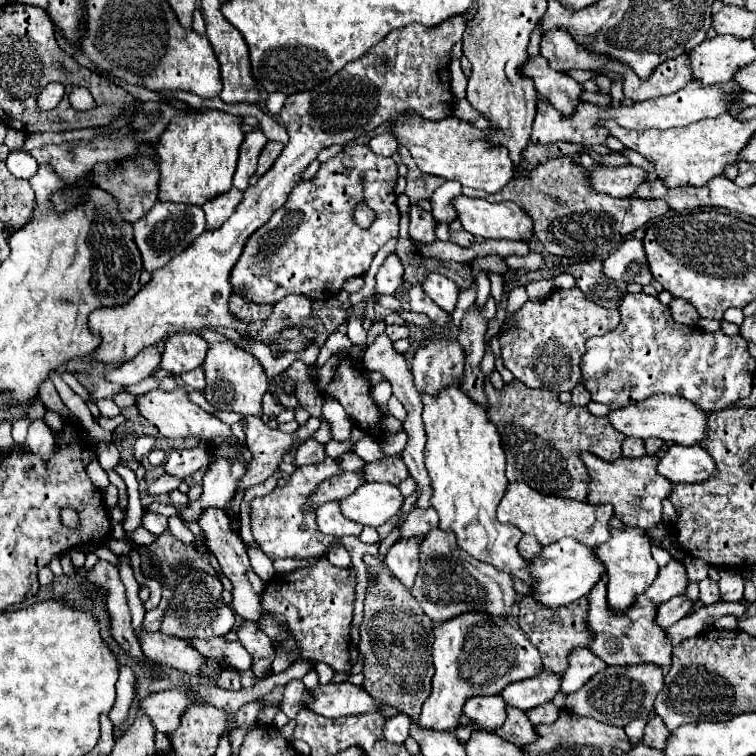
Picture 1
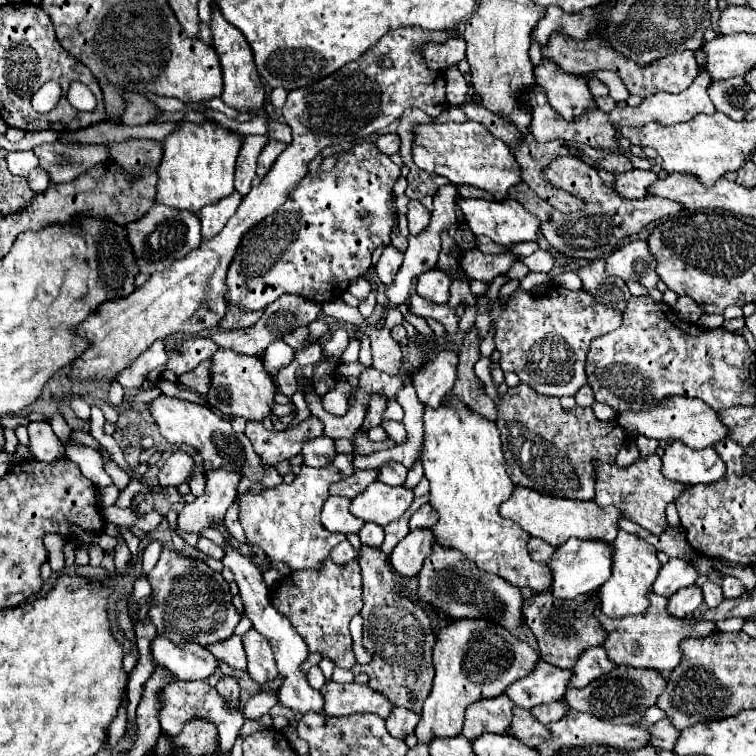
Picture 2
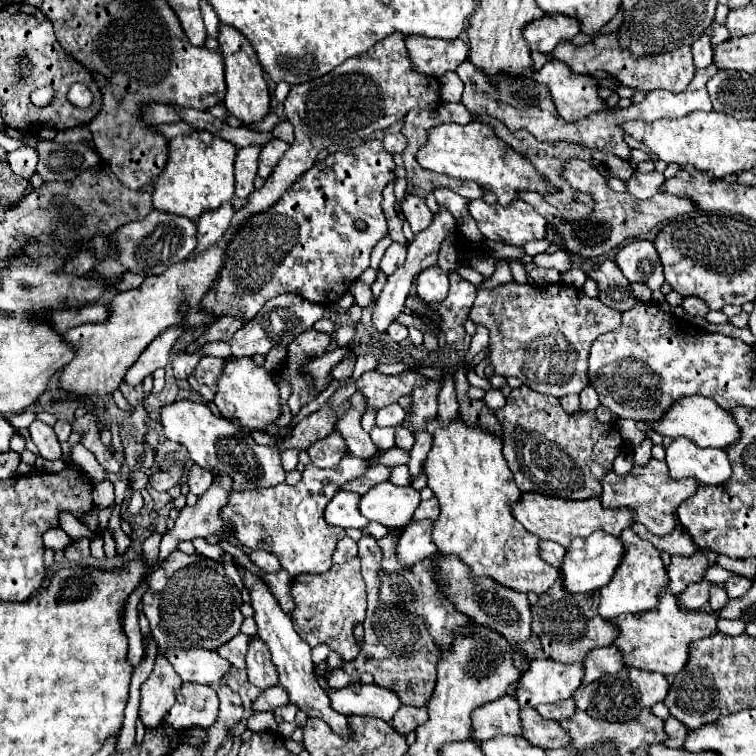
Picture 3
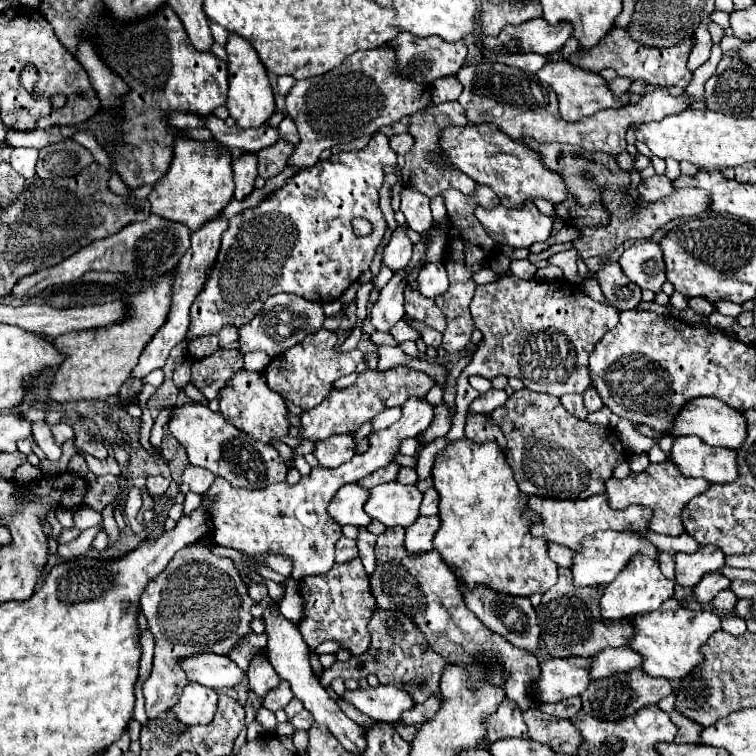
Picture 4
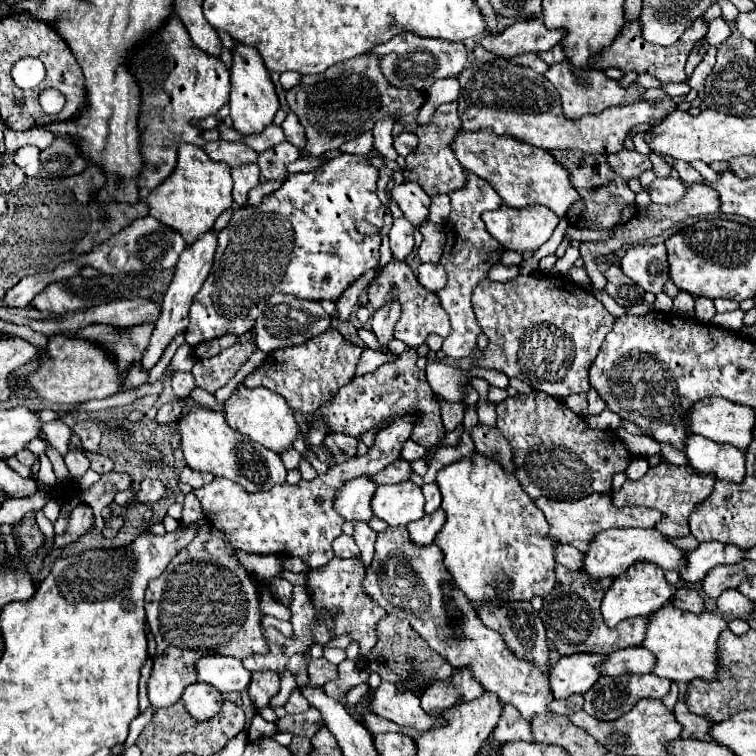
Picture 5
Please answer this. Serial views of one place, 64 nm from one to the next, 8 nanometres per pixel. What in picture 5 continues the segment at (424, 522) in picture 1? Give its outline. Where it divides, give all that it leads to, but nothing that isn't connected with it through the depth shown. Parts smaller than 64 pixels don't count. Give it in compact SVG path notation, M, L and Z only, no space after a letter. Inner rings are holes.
M430 482L430 484L424 484L422 486L422 494L426 498L426 506L424 510L426 512L434 512L440 504L442 504L442 496L440 496L440 488L436 482Z

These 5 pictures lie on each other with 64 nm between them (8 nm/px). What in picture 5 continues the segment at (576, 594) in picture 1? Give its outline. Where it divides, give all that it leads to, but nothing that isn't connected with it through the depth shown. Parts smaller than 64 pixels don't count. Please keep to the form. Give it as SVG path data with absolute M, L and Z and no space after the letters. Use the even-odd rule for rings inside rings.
M656 528L604 530L604 532L598 532L596 538L592 540L590 550L586 552L586 558L584 558L584 570L594 578L606 578L606 576L616 578L624 574L636 562L652 562L662 570L680 572L680 568L684 568L684 550L672 544L662 532L656 532Z

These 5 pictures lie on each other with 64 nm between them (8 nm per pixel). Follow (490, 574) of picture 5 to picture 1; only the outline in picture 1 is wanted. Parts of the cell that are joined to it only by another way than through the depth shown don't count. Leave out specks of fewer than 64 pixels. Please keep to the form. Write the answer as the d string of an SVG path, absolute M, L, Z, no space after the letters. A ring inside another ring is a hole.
M456 384L442 390L436 398L424 394L422 404L422 420L426 428L424 458L432 482L430 504L440 516L438 528L454 532L458 546L472 558L532 584L528 568L530 562L518 550L518 542L524 534L512 524L500 524L496 520L496 506L508 488L508 480L504 476L506 458L496 426Z

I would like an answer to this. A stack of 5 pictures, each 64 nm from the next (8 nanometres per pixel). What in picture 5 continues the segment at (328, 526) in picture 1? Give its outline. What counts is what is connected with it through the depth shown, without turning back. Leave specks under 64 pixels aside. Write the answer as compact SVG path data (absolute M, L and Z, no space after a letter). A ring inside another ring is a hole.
M358 476L354 480L348 480L344 488L336 494L334 508L344 516L346 520L364 520L368 522L372 518L372 496L376 494L378 484L370 476Z

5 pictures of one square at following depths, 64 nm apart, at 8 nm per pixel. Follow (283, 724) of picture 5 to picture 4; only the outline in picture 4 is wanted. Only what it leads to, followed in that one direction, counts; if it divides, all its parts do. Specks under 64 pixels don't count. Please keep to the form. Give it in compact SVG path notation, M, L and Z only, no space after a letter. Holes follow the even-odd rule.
M304 710L304 712L296 714L296 716L290 720L290 724L292 724L294 728L304 728L304 730L308 730L308 728L312 728L314 720L312 720L312 714L308 714L308 712Z

